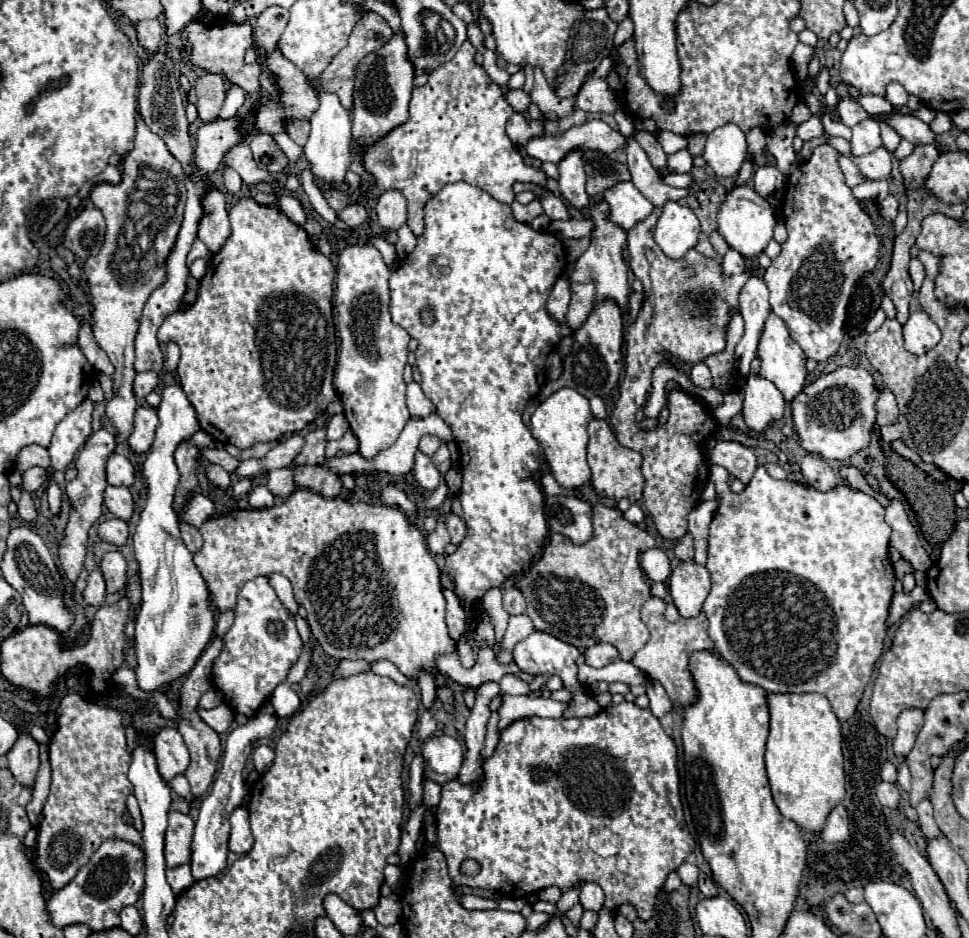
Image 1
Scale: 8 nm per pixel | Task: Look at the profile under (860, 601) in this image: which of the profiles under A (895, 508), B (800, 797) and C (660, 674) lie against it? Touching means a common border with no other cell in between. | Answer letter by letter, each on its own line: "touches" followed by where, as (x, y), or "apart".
A: touches (889, 526)
B: touches (814, 692)
C: touches (707, 631)

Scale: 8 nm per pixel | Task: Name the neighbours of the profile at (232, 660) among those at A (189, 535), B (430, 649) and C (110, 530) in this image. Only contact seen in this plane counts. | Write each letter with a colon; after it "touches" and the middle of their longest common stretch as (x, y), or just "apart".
A: apart
B: touches (242, 586)
C: apart

